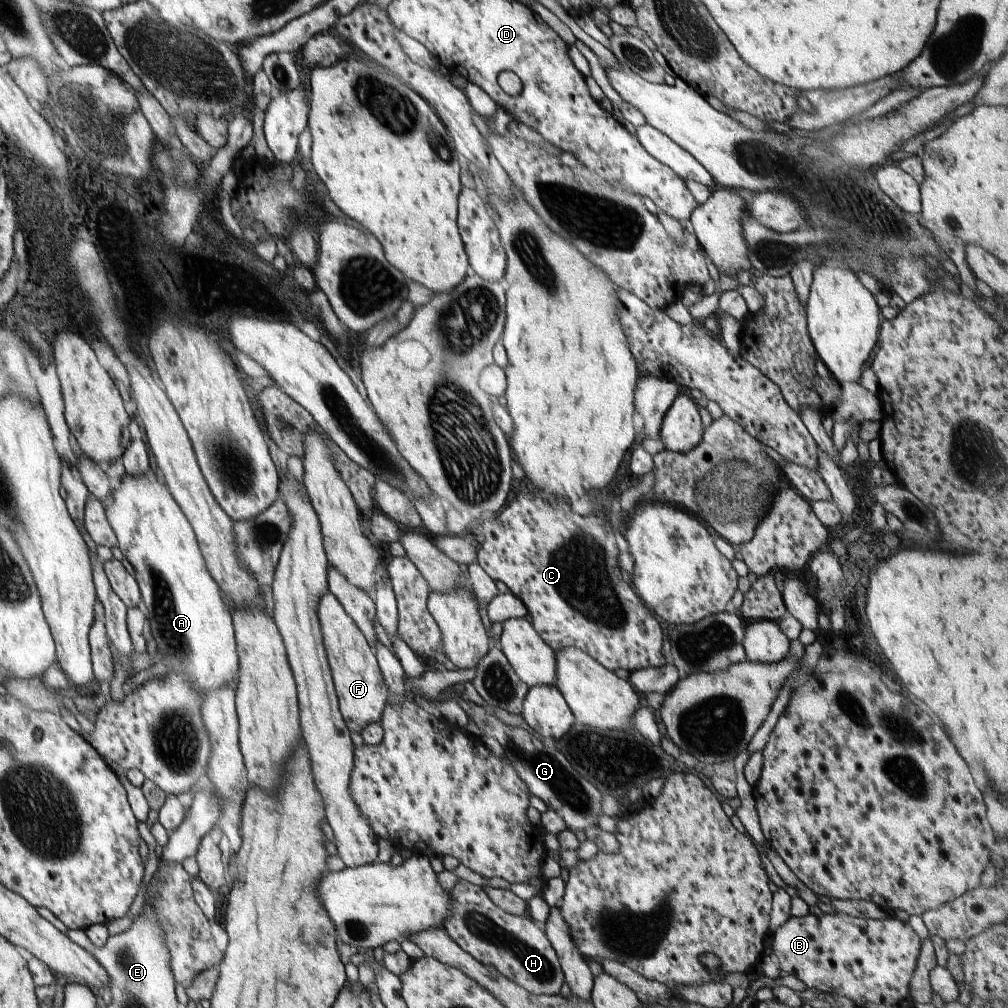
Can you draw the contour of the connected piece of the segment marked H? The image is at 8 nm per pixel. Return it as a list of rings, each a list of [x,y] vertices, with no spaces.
[[[460,879],[451,890],[453,915],[445,919],[443,929],[449,937],[478,962],[513,980],[535,995],[557,995],[565,982],[558,955],[530,916],[519,917],[504,912],[490,900],[484,888]]]

